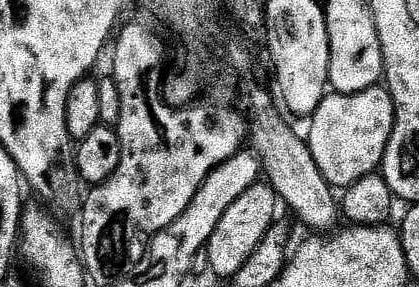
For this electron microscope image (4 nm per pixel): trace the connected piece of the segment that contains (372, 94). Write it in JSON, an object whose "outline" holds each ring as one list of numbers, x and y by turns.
{"outline":[[376,86,357,94,331,92,310,117,311,129,305,132,313,162,332,189,346,190,353,182,380,171,383,155,395,125,395,103,386,87]]}

